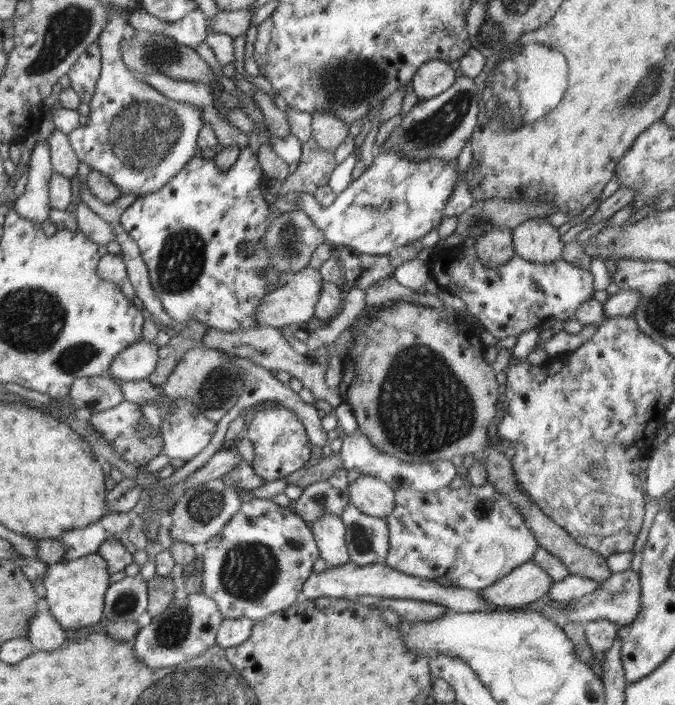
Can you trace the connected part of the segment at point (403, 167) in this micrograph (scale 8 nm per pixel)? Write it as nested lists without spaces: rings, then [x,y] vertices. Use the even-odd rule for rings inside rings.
[[[390,147],[380,151],[369,168],[337,194],[330,206],[320,206],[315,196],[309,192],[298,192],[300,200],[297,203],[315,226],[322,230],[324,239],[329,243],[352,247],[364,255],[380,256],[414,240],[421,240],[432,229],[438,228],[443,219],[443,208],[448,204],[458,181],[457,160],[445,163],[436,157],[430,157],[423,161],[413,161]]]

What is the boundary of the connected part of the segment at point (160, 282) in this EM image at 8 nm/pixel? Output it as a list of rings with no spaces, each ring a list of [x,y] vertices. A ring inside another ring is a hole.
[[[253,148],[242,149],[236,162],[224,172],[220,172],[212,159],[194,156],[158,192],[138,196],[120,217],[120,226],[139,246],[156,296],[164,310],[181,326],[190,318],[203,322],[210,329],[226,332],[257,326],[255,314],[270,286],[260,270],[268,270],[271,266],[271,256],[261,242],[278,210],[271,208],[264,199],[270,179],[263,174],[255,152]]]

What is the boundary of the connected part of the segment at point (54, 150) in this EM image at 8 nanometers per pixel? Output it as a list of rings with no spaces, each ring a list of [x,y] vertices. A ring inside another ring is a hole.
[[[55,129],[45,142],[50,147],[50,158],[53,172],[62,176],[73,177],[78,170],[80,161],[74,152],[67,134]]]

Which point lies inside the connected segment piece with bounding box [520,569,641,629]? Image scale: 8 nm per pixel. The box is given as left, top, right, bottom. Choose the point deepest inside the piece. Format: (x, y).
(618, 599)

